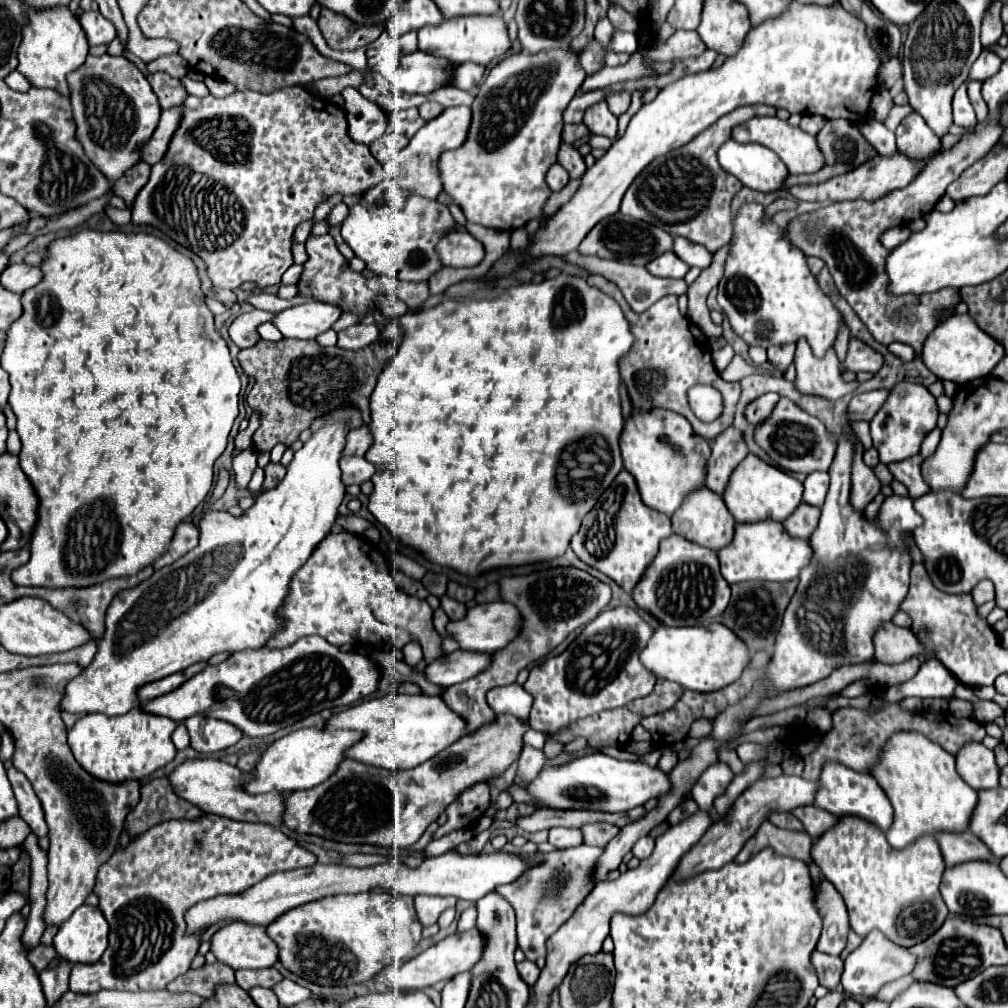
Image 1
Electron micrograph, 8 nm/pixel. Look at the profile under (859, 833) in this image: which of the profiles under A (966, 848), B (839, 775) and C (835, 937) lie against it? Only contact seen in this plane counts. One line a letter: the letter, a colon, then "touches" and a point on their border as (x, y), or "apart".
A: touches (941, 851)
B: touches (864, 821)
C: touches (841, 898)

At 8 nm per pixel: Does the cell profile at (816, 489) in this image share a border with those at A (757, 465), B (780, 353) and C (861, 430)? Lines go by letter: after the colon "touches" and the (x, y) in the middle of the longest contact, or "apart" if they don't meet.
A: touches (802, 492)
B: apart
C: apart

